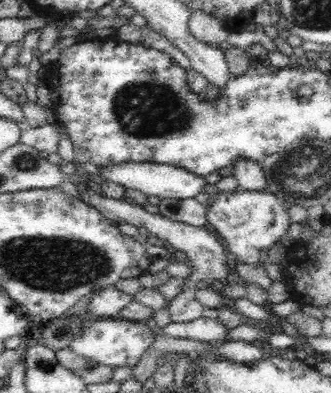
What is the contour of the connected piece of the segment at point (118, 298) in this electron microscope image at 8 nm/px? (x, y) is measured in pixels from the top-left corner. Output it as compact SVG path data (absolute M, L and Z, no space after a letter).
M110 286L92 293L87 316L92 318L117 318L120 310L133 302L132 294L124 294L116 288Z

